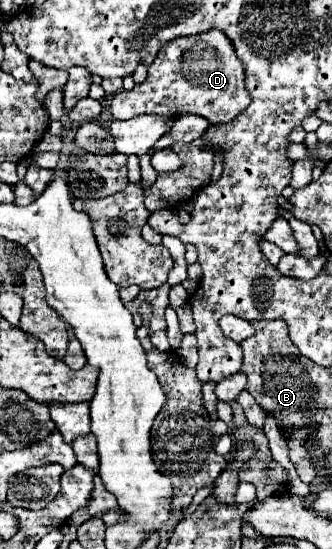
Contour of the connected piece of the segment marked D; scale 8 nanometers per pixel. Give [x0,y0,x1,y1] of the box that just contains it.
[109,29,251,123]

